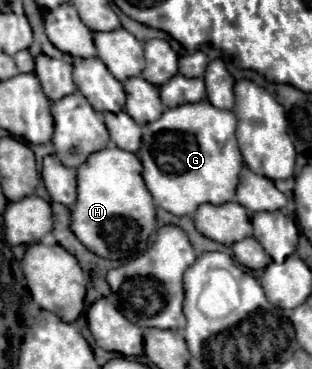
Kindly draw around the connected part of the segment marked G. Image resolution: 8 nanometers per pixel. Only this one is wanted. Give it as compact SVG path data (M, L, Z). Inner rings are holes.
M208 100L170 108L158 120L146 124L138 156L144 166L144 182L156 206L174 216L192 216L196 208L206 202L226 204L234 200L238 172L244 166L236 140L234 112L212 108ZM178 192L182 192L184 198L174 198Z

